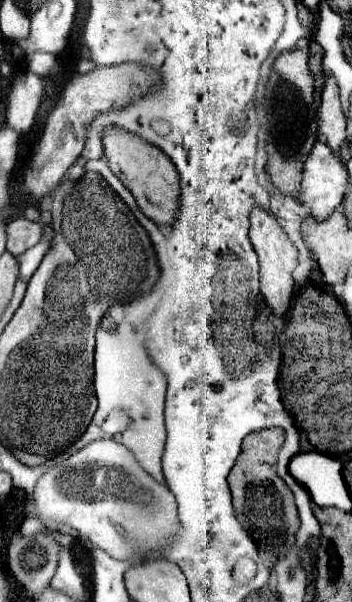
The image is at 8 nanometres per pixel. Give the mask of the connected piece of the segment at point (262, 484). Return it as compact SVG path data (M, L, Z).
M277 427L247 435L243 441L241 459L229 473L229 485L239 523L255 539L261 553L273 553L275 557L285 557L285 553L289 553L289 549L295 545L295 535L299 529L293 493L277 475L277 453L283 441L285 433Z

